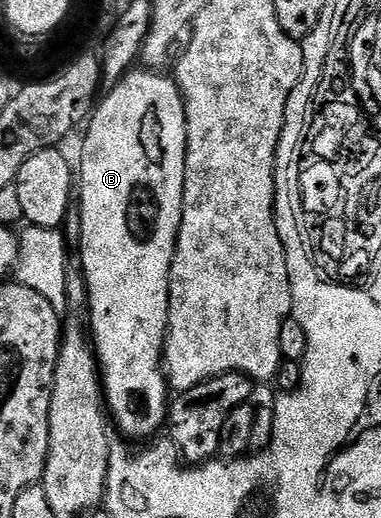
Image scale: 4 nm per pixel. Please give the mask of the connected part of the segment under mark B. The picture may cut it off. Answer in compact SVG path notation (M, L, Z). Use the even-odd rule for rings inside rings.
M131 69L127 71L119 83L113 84L109 89L110 92L95 106L92 114L89 116L88 124L90 128L86 131L86 140L82 143L82 171L80 167L80 199L82 195L82 208L80 214L82 216L82 237L80 246L83 247L82 251L82 271L86 274L86 291L90 294L90 323L88 319L88 327L92 332L92 346L98 356L98 366L102 376L102 385L104 388L104 403L108 408L109 414L118 422L118 427L126 435L131 435L134 439L146 439L157 436L158 431L162 427L162 422L167 422L168 419L168 404L171 402L172 395L168 390L166 381L166 373L164 370L164 348L166 346L166 326L168 325L168 309L170 308L170 270L172 269L172 261L174 260L174 250L176 249L176 241L178 240L178 230L180 229L180 221L182 220L182 202L184 201L184 173L186 172L186 105L182 100L182 90L179 89L177 82L173 78L170 79L166 73L159 73L154 69Z

